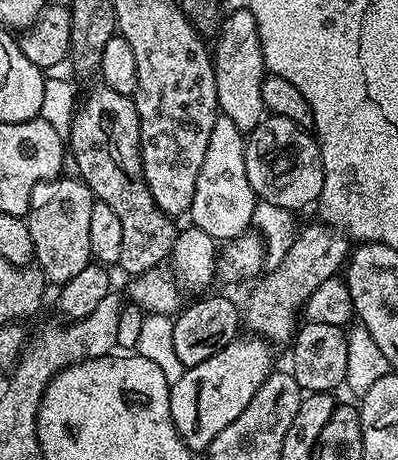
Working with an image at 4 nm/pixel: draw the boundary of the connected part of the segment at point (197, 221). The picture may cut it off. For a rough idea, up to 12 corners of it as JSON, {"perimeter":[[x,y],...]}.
{"perimeter":[[217,116],[187,216],[218,243],[252,229],[245,134]]}

